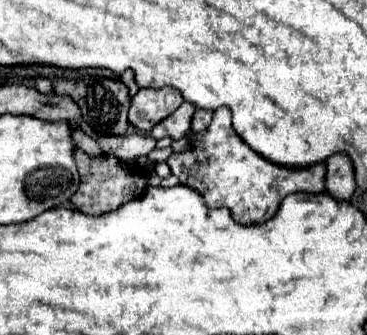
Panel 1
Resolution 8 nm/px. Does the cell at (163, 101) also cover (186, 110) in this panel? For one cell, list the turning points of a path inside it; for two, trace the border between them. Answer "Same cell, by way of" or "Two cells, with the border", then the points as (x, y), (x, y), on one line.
Two cells, with the border (149, 133), (161, 121), (164, 121), (164, 118), (175, 113), (183, 101)

